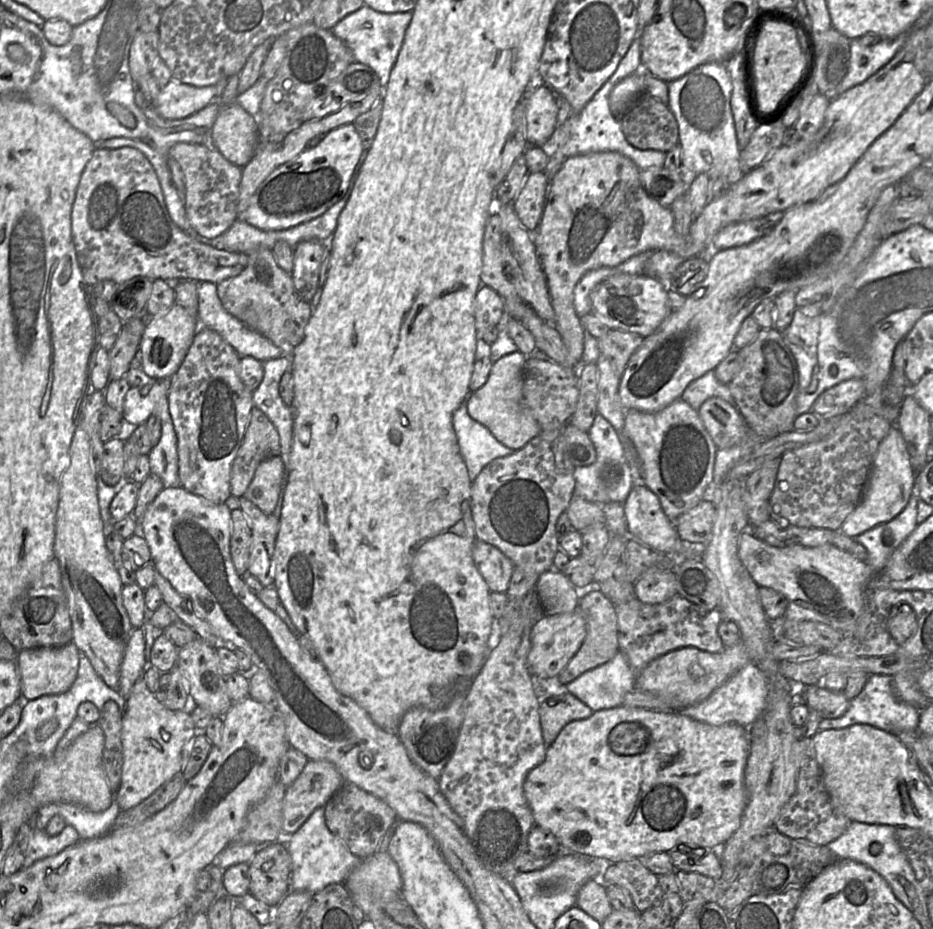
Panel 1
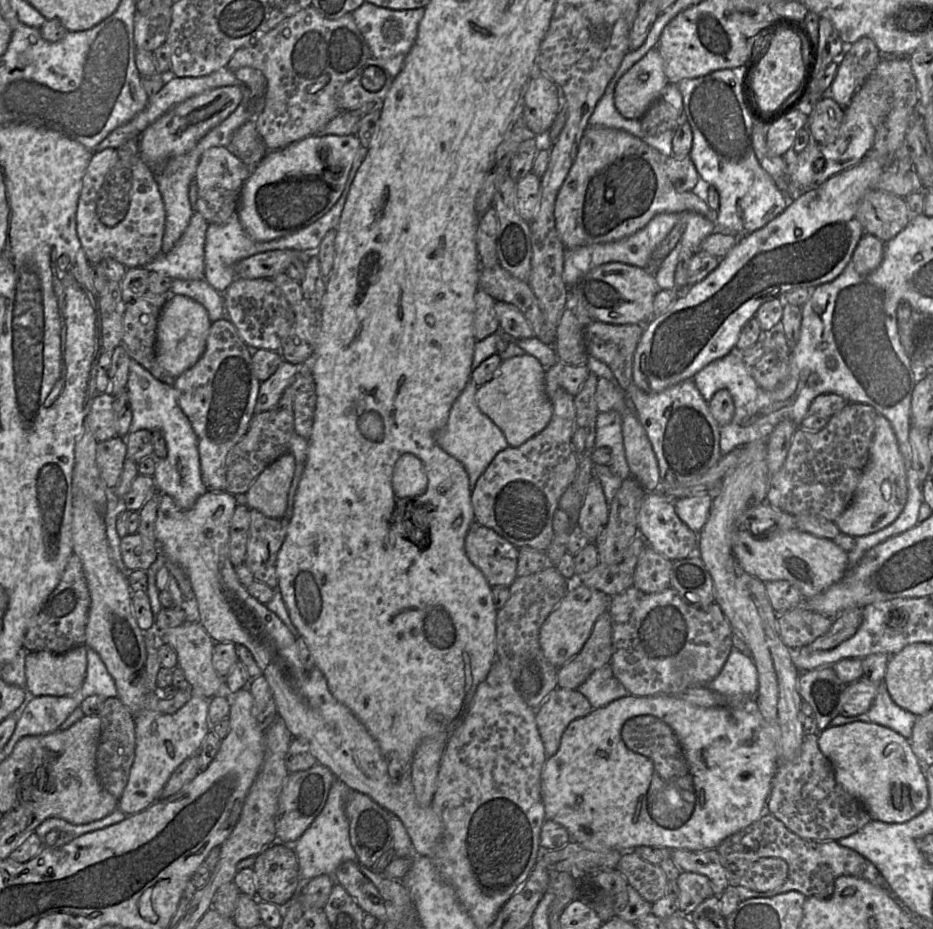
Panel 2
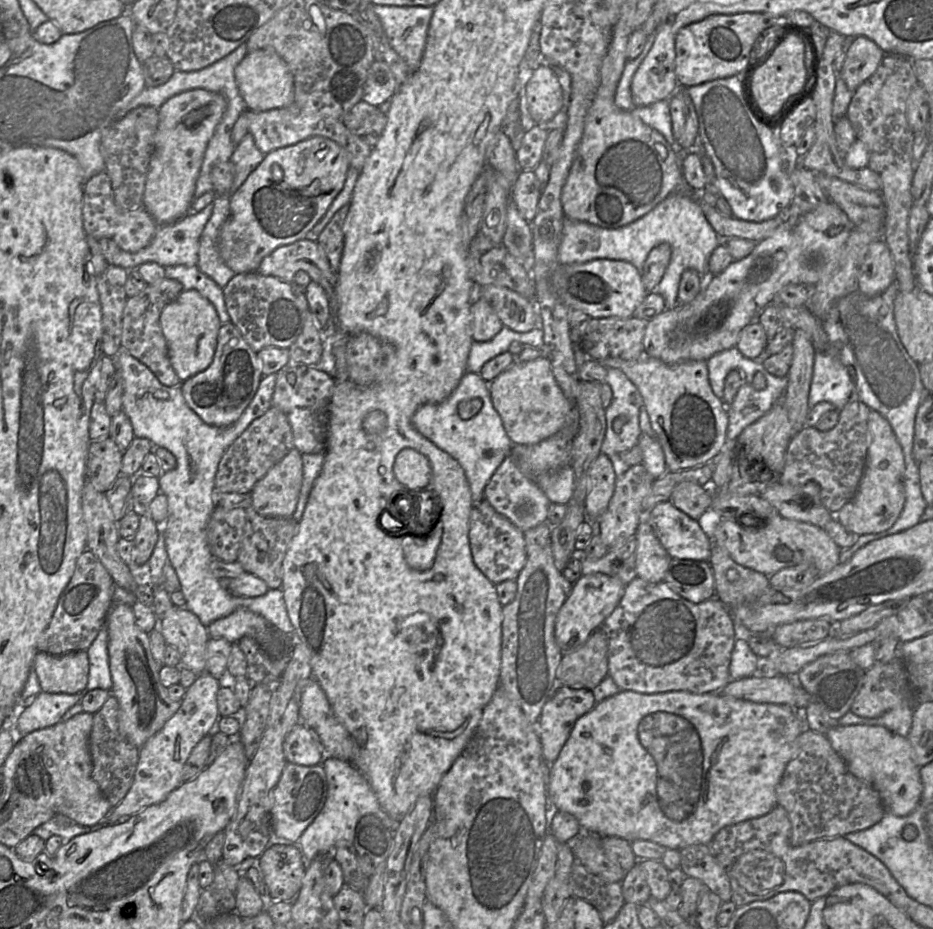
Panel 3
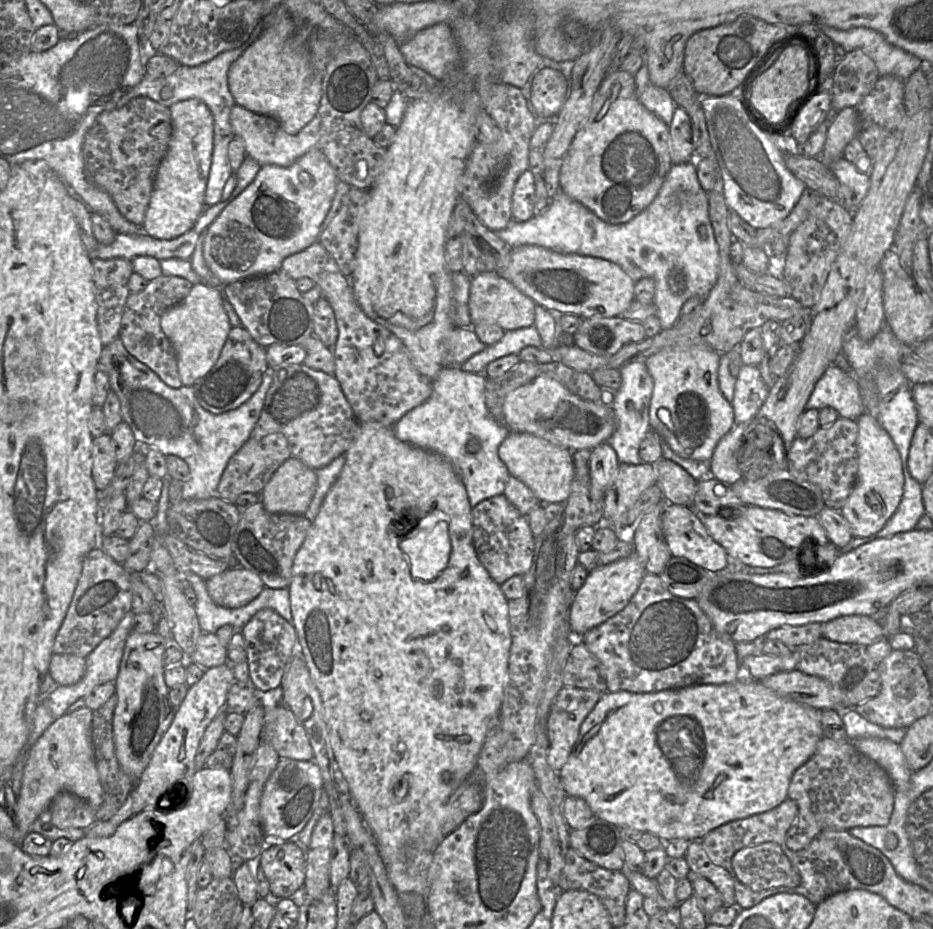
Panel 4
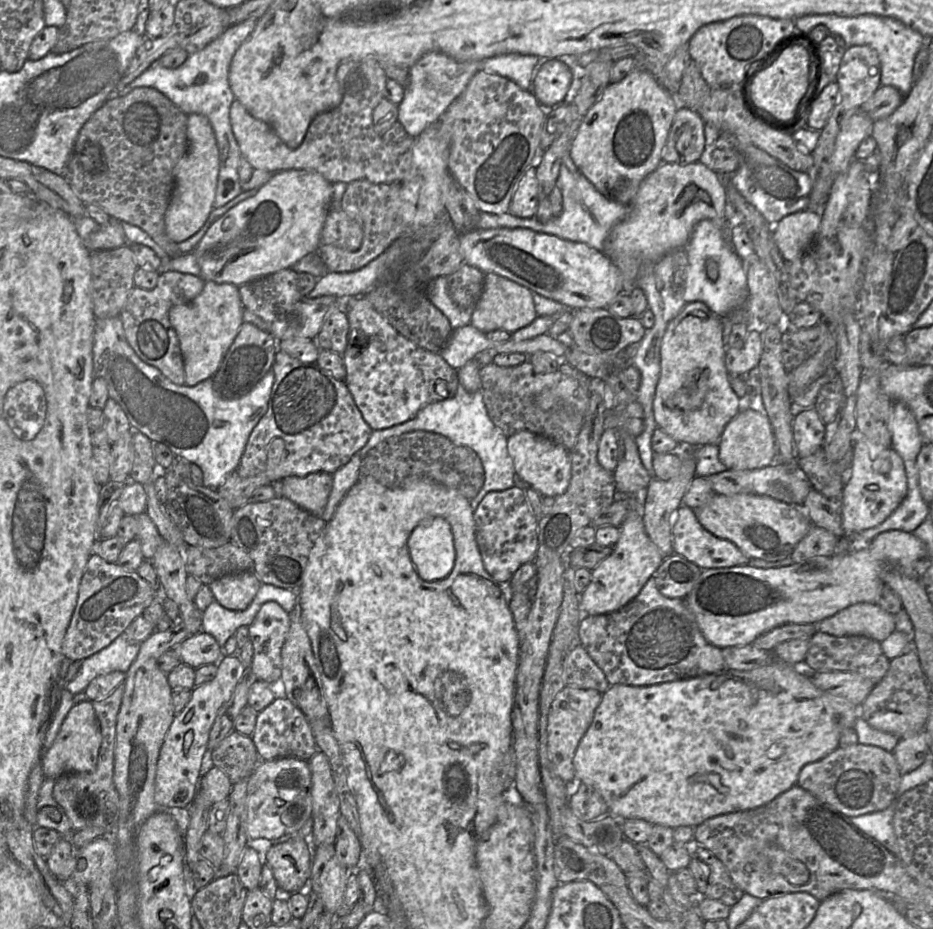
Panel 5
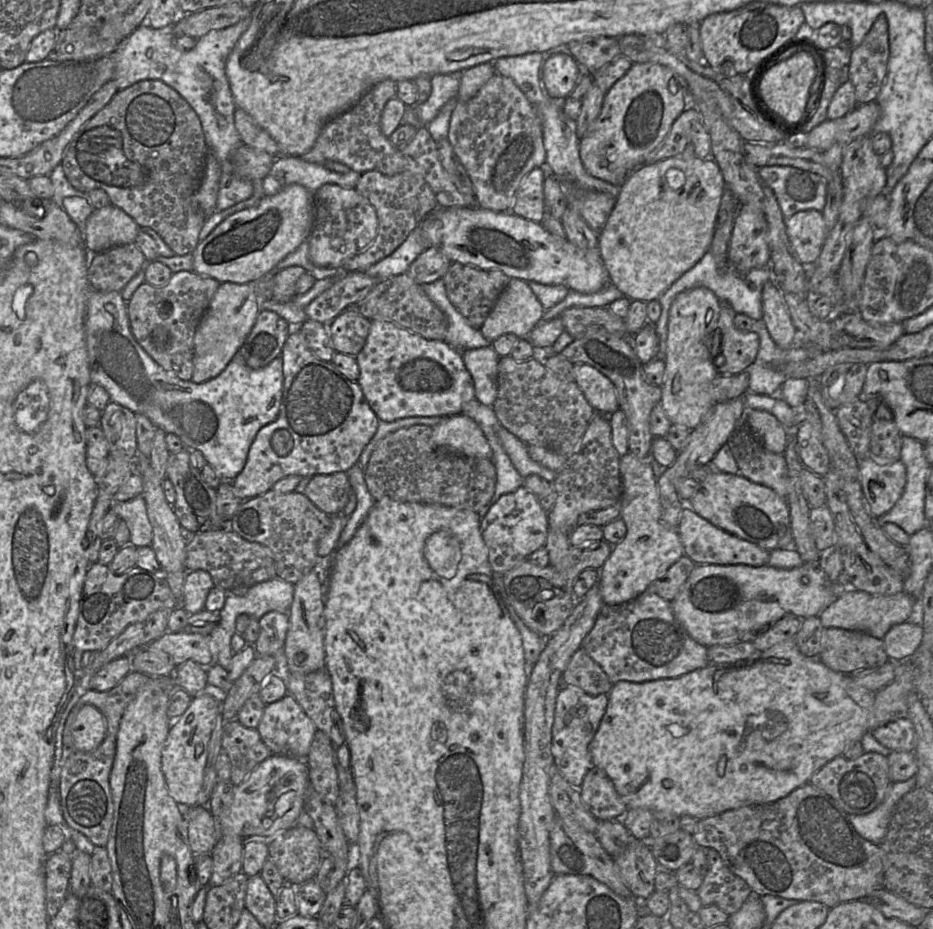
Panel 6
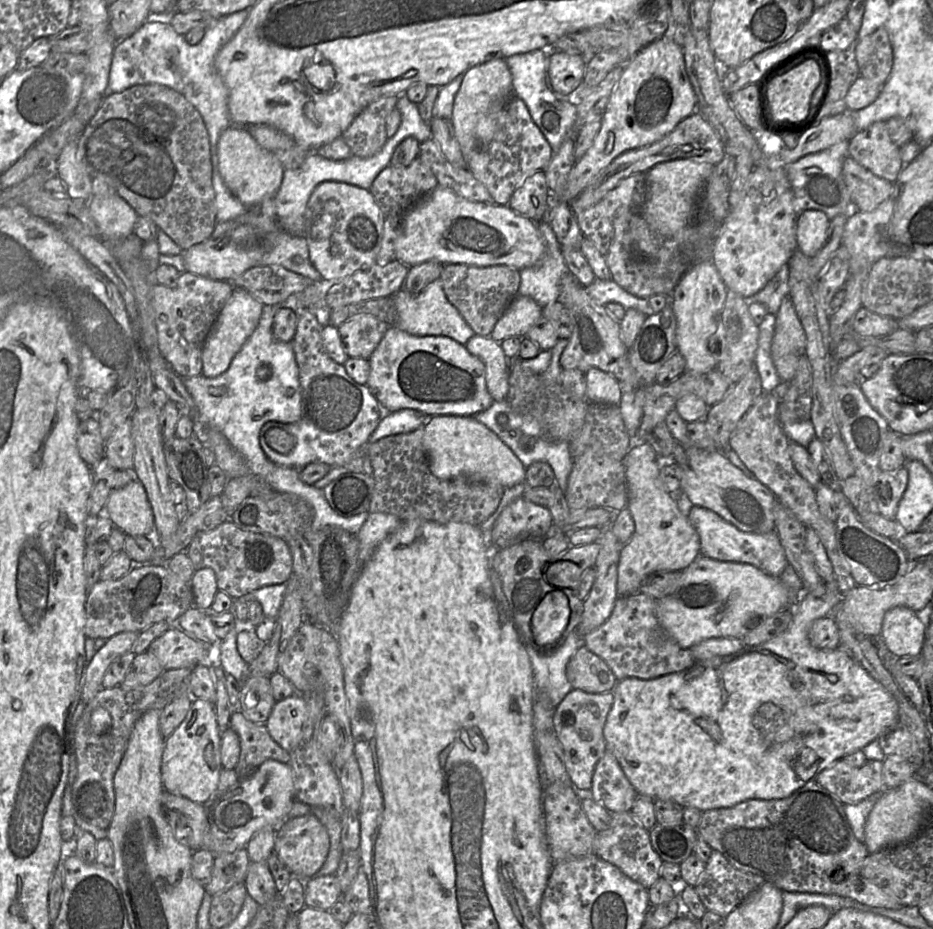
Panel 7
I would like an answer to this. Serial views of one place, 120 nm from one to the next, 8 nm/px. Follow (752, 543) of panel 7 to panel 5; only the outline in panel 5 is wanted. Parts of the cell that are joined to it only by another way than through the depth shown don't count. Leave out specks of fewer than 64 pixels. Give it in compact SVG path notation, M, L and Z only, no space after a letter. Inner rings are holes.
M682 504L674 517L672 528L673 551L684 556L699 568L723 568L747 564L747 557L734 543L721 539L706 530L698 521L694 509Z

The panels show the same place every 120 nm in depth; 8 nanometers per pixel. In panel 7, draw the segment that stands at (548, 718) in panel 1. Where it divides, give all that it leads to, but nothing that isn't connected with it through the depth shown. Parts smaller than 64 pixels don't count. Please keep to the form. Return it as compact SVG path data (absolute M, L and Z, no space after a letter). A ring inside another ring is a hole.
M572 689L557 705L553 713L553 731L561 745L568 781L581 794L589 793L594 769L606 751L603 735L613 693L587 693Z

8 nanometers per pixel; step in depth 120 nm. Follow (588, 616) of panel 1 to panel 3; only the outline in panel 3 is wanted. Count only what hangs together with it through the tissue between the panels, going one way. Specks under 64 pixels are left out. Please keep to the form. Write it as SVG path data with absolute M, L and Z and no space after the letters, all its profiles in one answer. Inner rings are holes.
M601 629L596 630L578 649L563 655L558 673L559 685L593 690L608 675L608 642Z

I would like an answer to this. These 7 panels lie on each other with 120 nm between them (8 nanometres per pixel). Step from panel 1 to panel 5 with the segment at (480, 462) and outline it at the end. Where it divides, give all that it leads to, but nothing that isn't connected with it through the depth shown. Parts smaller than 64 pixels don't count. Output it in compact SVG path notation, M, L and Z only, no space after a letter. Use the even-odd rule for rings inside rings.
M459 384L453 397L424 406L414 417L404 422L402 426L391 430L387 428L385 436L382 437L380 442L393 436L417 430L443 435L454 444L469 447L477 453L484 468L485 481L479 493L470 500L473 511L488 493L503 491L516 486L514 463L507 450L508 437L490 419L482 390L468 392Z

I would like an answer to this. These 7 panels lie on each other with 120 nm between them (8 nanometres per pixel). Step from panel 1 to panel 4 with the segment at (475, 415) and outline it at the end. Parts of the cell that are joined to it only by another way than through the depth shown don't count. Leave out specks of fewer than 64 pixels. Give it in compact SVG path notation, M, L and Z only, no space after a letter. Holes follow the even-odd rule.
M538 376L510 392L505 398L503 410L510 432L530 433L571 451L592 450L608 442L617 425L612 406L583 400L548 376Z

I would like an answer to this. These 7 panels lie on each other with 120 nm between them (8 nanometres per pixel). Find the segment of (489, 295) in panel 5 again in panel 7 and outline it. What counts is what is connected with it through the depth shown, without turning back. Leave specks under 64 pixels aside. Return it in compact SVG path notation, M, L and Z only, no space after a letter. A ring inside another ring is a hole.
M517 295L495 324L490 337L497 342L509 337L525 337L528 330L542 317L542 310L532 298Z

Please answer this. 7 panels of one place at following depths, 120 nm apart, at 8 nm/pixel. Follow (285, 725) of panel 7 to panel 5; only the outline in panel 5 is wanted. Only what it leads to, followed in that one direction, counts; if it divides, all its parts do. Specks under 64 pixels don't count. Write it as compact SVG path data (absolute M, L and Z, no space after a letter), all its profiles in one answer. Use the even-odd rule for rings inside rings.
M286 697L276 698L258 713L251 738L262 761L295 757L308 762L318 751L306 716L300 708Z

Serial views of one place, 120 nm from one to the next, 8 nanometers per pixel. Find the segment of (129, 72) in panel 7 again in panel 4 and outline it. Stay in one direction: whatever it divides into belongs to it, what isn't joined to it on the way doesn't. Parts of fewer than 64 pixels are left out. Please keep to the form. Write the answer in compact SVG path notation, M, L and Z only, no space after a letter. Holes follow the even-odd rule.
M262 19L252 31L249 39L238 48L222 52L212 60L199 66L180 66L175 73L166 78L153 79L145 75L137 86L121 97L116 103L116 108L121 108L132 99L143 96L167 108L179 101L189 99L198 99L209 108L214 120L214 140L211 167L205 191L205 204L210 206L222 201L222 192L225 183L233 174L228 155L228 147L235 136L230 123L230 112L236 103L229 90L228 71L232 63L236 61L245 52L245 50L258 39L263 31ZM164 87L169 87L172 90L172 94L169 99L164 99L161 96L161 91Z

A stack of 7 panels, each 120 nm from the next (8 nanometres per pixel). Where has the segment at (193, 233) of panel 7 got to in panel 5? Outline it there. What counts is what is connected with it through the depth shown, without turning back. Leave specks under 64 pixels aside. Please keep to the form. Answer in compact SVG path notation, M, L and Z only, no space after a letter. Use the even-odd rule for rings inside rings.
M138 87L123 97L109 98L82 126L68 161L65 178L84 204L96 204L111 218L141 228L170 257L182 253L166 234L164 217L175 185L174 168L188 149L187 116L154 88Z

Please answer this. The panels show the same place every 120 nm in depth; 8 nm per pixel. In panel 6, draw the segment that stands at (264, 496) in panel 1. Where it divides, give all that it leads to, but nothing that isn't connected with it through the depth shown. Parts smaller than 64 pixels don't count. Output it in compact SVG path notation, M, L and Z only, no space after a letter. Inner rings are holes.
M346 472L303 478L295 492L302 492L328 516L342 514L349 501L352 487Z

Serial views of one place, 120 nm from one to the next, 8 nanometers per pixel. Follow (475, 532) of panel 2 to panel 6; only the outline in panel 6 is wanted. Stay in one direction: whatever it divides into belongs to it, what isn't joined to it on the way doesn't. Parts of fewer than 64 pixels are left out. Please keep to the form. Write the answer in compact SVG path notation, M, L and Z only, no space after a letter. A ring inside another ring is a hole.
M521 486L516 491L502 495L480 521L481 535L488 549L488 561L494 573L503 575L534 551L546 544L548 512L540 505L538 497Z

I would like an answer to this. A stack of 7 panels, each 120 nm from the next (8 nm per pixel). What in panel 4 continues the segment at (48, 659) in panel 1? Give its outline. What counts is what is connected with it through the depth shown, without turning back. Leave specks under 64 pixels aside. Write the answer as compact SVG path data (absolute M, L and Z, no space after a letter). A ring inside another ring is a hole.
M53 653L50 658L48 675L59 686L76 684L83 678L85 672L86 661L84 657Z

